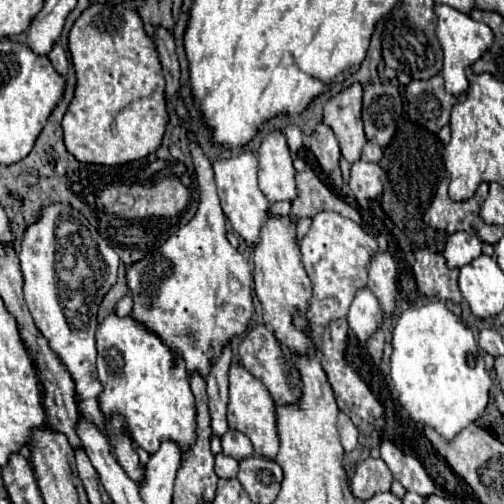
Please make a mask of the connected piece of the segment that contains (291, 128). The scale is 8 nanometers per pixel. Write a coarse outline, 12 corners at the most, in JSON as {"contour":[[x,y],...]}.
{"contour":[[288,125],[284,134],[291,152],[303,146],[301,130]]}

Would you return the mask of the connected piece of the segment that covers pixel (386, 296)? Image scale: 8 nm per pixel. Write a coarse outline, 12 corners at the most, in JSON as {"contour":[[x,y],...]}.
{"contour":[[375,251],[369,289],[381,309],[393,313],[397,267],[389,251]]}

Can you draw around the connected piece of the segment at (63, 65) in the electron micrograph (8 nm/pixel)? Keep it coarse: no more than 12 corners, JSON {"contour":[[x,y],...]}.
{"contour":[[55,43],[49,59],[63,77],[67,77],[67,55],[61,43]]}

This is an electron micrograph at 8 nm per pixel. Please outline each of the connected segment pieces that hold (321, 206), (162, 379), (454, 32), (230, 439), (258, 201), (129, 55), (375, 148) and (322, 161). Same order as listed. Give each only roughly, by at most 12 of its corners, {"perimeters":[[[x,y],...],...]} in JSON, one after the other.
{"perimeters":[[[311,169],[297,173],[293,221],[319,211],[335,211],[361,223]],[[115,311],[97,327],[103,413],[137,447],[195,441],[183,359]],[[435,5],[445,55],[441,75],[453,95],[467,91],[465,69],[493,43],[485,23]],[[241,431],[221,437],[223,455],[238,461],[253,455],[251,441]],[[257,157],[215,159],[223,213],[255,245],[269,213]],[[131,9],[73,23],[67,151],[123,165],[169,123],[155,43]],[[367,141],[361,157],[365,161],[381,159],[381,147],[373,141]],[[319,123],[311,135],[311,151],[329,173],[339,165],[341,149],[335,133]]]}

